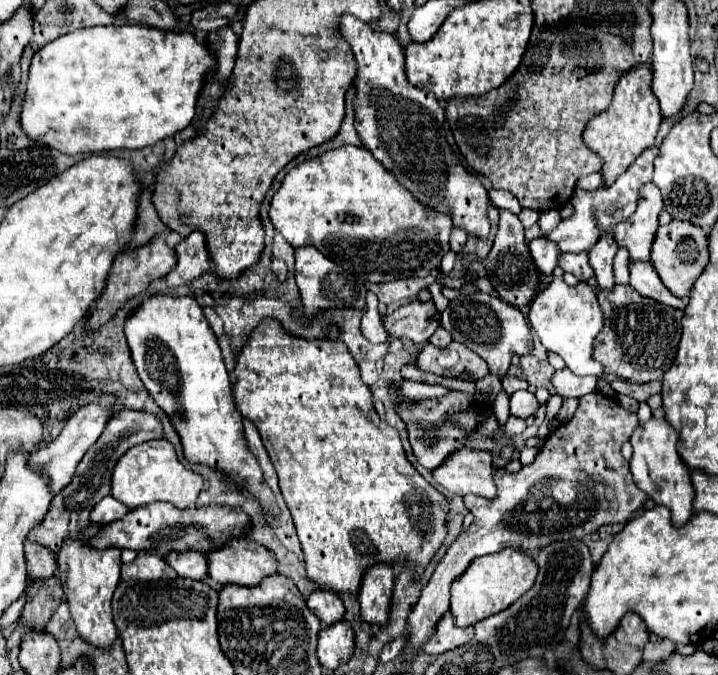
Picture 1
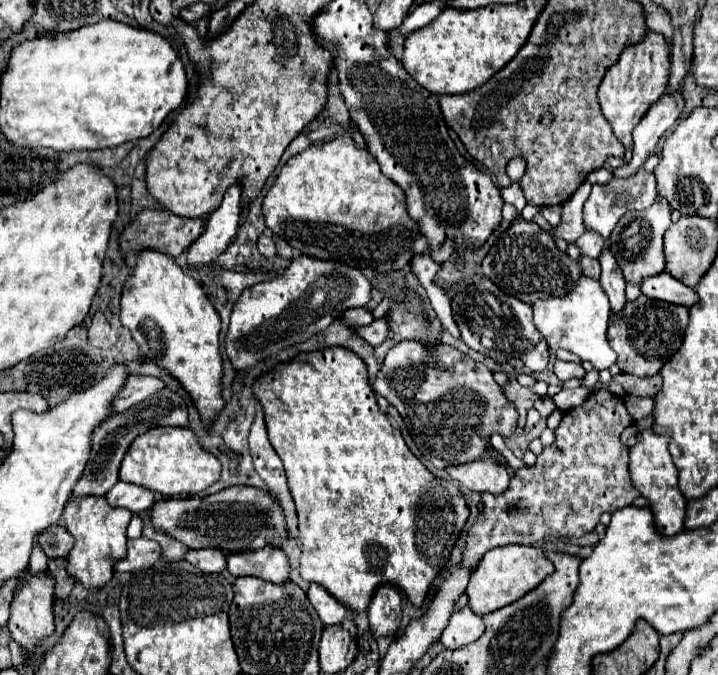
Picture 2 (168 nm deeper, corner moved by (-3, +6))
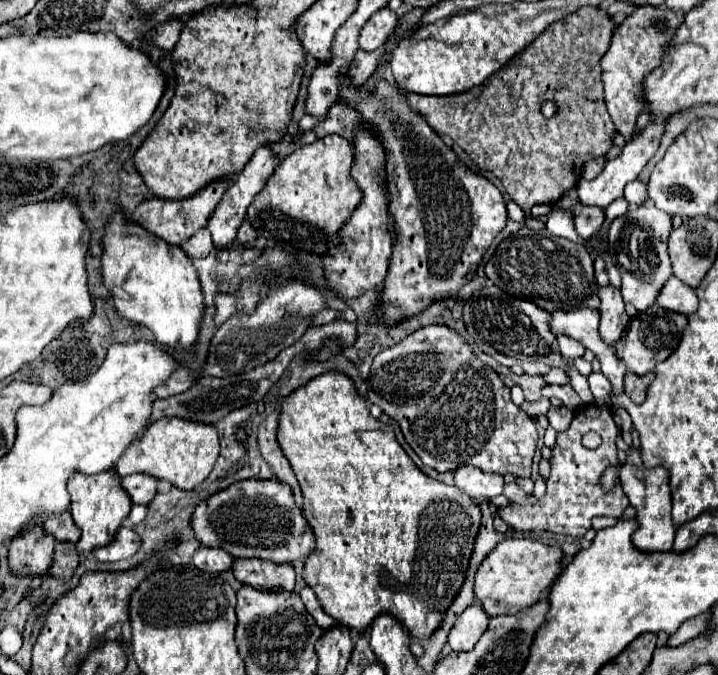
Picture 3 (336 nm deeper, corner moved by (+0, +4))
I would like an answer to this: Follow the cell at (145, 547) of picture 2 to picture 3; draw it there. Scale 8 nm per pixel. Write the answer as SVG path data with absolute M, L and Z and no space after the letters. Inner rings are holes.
M122 526L122 530L118 530L114 542L110 546L102 546L102 550L94 550L94 556L100 562L118 562L118 560L126 560L132 558L140 548L140 538L138 534L128 528Z

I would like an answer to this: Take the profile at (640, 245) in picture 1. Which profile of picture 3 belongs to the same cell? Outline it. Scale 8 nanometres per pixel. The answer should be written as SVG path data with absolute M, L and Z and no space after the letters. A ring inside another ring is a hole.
M648 204L642 208L630 208L626 214L618 216L608 226L608 260L618 268L622 276L622 296L626 302L634 304L638 312L654 304L658 290L664 286L666 278L672 276L670 256L666 252L666 238L672 230L670 214Z

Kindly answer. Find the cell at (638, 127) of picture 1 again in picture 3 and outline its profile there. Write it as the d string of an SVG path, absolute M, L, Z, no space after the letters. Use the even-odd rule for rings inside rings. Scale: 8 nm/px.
M640 6L634 14L630 14L614 32L608 52L602 56L602 82L606 94L606 106L612 116L616 130L630 140L636 128L638 114L646 108L644 102L644 80L646 76L662 66L666 44L674 38L676 28L682 24L684 14L674 14L666 6Z

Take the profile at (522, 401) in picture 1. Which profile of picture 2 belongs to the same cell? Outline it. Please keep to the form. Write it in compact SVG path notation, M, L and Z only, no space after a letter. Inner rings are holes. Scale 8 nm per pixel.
M563 388L557 396L553 396L553 402L557 404L557 408L561 408L561 410L567 412L567 410L571 410L575 406L581 406L587 400L589 394L591 394L589 388L575 388L575 390Z

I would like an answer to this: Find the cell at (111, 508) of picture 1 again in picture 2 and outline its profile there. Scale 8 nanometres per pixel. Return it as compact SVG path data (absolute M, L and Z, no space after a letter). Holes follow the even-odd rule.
M119 480L107 492L107 500L111 506L123 506L129 508L133 514L143 514L149 510L149 506L153 506L155 494L147 488L137 488L137 484L125 484Z

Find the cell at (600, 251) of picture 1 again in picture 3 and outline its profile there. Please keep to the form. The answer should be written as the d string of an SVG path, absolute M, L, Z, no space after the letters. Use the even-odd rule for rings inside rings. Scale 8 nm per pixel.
M612 284L598 288L598 298L600 298L600 316L602 316L600 320L602 340L606 344L614 344L622 336L626 324L630 322L624 310L624 298L620 290Z

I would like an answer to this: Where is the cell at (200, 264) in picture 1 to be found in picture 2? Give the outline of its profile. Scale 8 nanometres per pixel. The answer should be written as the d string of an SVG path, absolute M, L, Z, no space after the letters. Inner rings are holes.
M241 182L233 184L221 202L221 206L207 216L201 236L189 246L189 264L213 264L227 246L235 240L241 222Z

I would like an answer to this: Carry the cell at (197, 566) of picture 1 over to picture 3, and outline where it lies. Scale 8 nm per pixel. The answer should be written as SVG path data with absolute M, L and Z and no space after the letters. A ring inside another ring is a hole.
M202 546L194 554L194 566L200 570L206 570L210 574L220 574L220 572L228 570L232 566L232 562L234 562L234 558L226 550L220 550L220 548Z

